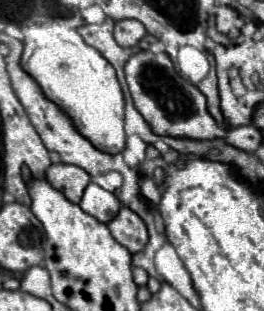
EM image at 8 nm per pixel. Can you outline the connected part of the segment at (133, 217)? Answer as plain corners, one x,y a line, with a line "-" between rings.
122,206
118,216
108,224
112,236
116,238
116,242
120,242
130,254
138,254
142,252
142,248
148,244
148,230
144,220
136,214
130,212
130,208

